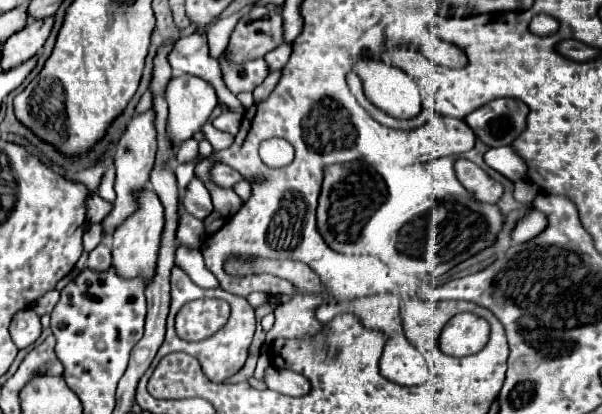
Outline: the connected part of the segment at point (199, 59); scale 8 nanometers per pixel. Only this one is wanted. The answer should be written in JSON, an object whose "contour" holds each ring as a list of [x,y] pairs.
{"contour":[[[191,34],[185,38],[179,38],[171,56],[169,56],[173,74],[193,74],[199,78],[209,80],[221,102],[225,102],[231,112],[243,112],[243,106],[239,104],[239,100],[227,90],[223,78],[221,78],[221,66],[219,60],[213,58],[209,54],[209,44],[207,44],[207,36],[205,34]]]}

